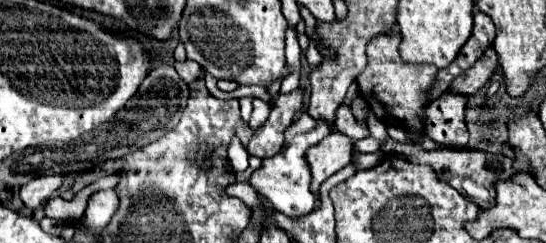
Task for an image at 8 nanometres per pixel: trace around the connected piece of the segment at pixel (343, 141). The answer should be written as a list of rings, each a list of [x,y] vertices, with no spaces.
[[[333,131],[315,147],[311,147],[311,151],[307,151],[307,163],[313,173],[311,187],[315,195],[319,185],[327,177],[343,169],[347,163],[351,163],[351,153],[353,153],[353,141],[339,131]]]

